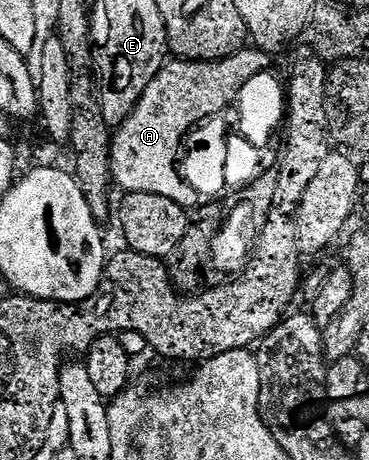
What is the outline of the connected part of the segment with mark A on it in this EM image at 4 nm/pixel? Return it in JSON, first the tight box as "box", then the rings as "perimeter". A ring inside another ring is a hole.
{"box":[110,49,273,210],"perimeter":[[[245,49],[215,63],[181,58],[165,62],[146,93],[142,93],[132,116],[115,128],[110,148],[113,184],[124,193],[154,193],[169,198],[184,210],[194,210],[202,196],[186,182],[178,166],[185,136],[197,124],[226,112],[228,106],[231,108],[246,81],[267,72],[272,61],[273,56],[266,51]]]}

